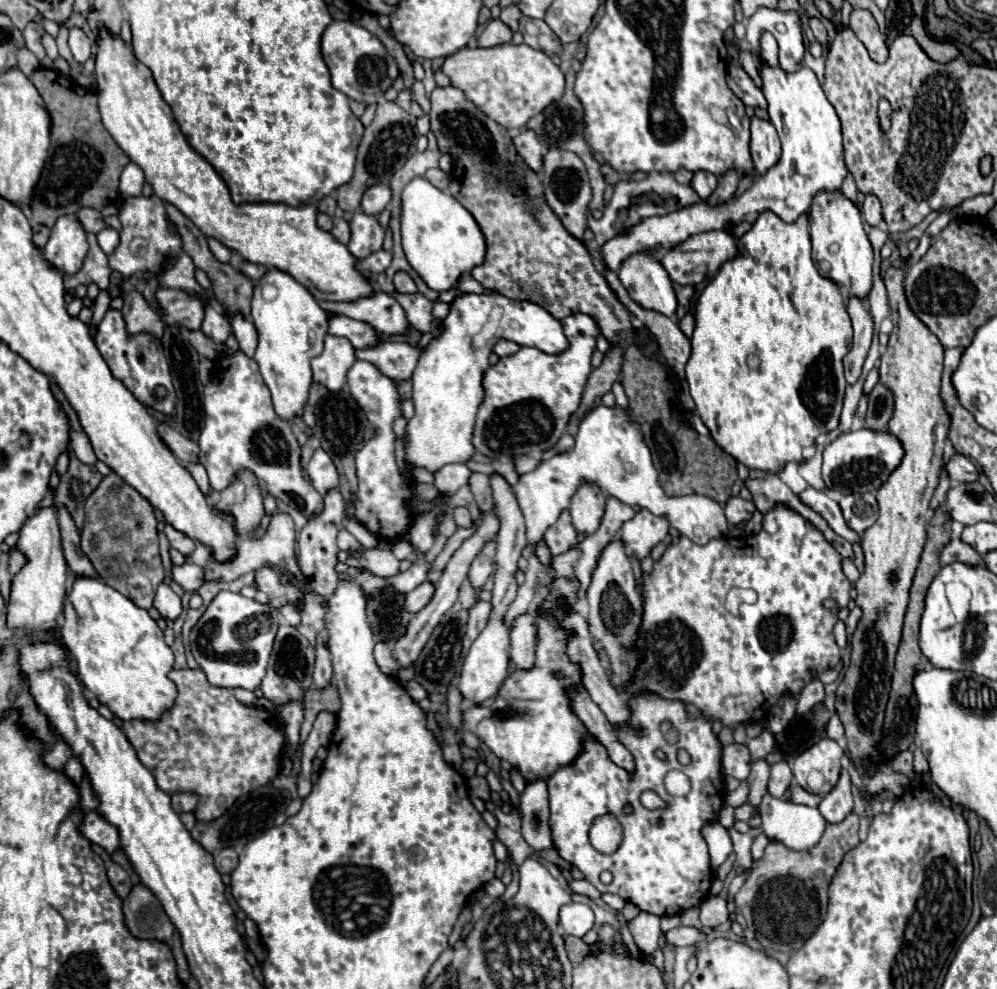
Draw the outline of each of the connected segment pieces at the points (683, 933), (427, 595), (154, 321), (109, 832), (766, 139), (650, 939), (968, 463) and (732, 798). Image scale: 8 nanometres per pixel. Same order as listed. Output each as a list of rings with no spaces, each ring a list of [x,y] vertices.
[[[679,926],[667,932],[665,936],[667,936],[667,942],[673,946],[695,946],[695,944],[705,942],[707,938],[699,928],[691,928],[691,926]]]
[[[423,582],[421,586],[417,586],[415,590],[411,590],[409,594],[407,594],[407,600],[405,600],[405,608],[409,608],[409,612],[419,612],[421,608],[425,608],[427,604],[429,604],[429,600],[431,600],[431,596],[433,596],[433,592],[435,592],[435,584],[433,582]]]
[[[129,290],[123,300],[125,300],[123,318],[125,318],[127,330],[131,334],[151,332],[157,338],[163,336],[163,320],[161,320],[161,316],[149,306],[149,302],[143,298],[143,294],[139,290]]]
[[[99,812],[85,814],[85,820],[81,824],[81,832],[87,840],[91,840],[93,844],[97,844],[109,852],[115,852],[121,846],[119,830],[113,824],[109,824]]]
[[[751,118],[751,156],[755,170],[765,174],[781,158],[781,144],[773,124],[759,118]]]
[[[639,912],[637,918],[633,918],[633,920],[627,922],[627,928],[629,928],[629,932],[633,934],[635,944],[637,944],[645,954],[655,952],[657,940],[659,940],[659,934],[661,934],[659,916],[653,916],[653,914],[647,914],[647,912]]]
[[[957,452],[951,456],[951,460],[945,468],[949,472],[949,478],[957,480],[957,482],[975,482],[975,480],[979,480],[979,472],[981,472],[977,462],[969,460],[967,456],[957,454]]]
[[[743,781],[736,790],[727,793],[725,802],[734,808],[737,808],[747,802],[748,794],[749,786],[746,781]]]

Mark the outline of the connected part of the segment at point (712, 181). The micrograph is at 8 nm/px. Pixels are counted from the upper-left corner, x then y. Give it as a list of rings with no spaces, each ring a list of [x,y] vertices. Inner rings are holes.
[[[695,172],[691,186],[703,200],[707,200],[713,194],[713,190],[717,188],[717,176],[711,172]]]

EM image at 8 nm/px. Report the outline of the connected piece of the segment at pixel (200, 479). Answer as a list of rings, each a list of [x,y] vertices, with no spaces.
[[[193,462],[193,464],[187,464],[187,470],[193,474],[193,478],[197,480],[197,484],[201,486],[201,490],[207,494],[207,490],[209,490],[209,480],[207,480],[207,472],[205,472],[205,468],[203,468],[201,464]]]

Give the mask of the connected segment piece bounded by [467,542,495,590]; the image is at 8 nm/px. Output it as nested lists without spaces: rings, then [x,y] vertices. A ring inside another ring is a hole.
[[[489,542],[481,552],[479,556],[473,560],[471,568],[469,568],[469,582],[475,590],[481,590],[483,584],[487,582],[487,578],[491,576],[493,572],[493,560],[495,560],[495,542]]]

